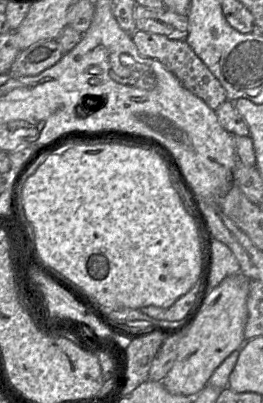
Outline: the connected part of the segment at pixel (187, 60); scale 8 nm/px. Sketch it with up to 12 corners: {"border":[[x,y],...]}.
{"border":[[140,30],[141,56],[162,63],[213,110],[225,88],[186,40]]}

